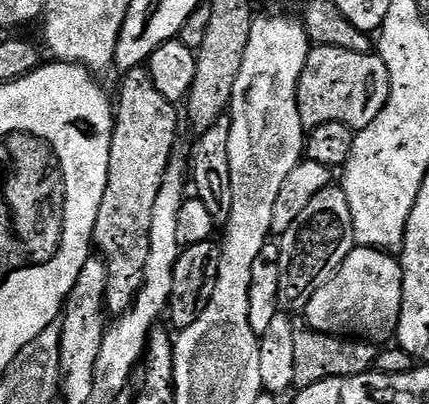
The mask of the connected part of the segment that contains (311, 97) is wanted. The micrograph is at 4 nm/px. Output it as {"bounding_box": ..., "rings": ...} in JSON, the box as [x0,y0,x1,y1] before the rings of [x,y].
{"bounding_box":[301,47,393,130],"rings":[[[312,47],[301,81],[301,104],[312,125],[340,120],[353,129],[362,130],[385,110],[393,94],[391,72],[381,57],[370,54],[367,50]]]}

